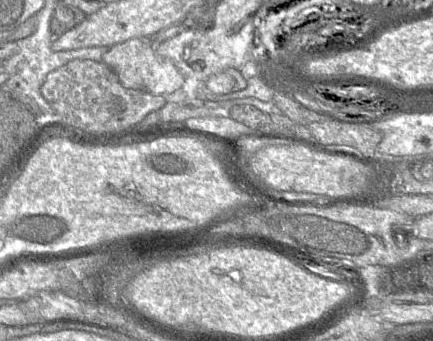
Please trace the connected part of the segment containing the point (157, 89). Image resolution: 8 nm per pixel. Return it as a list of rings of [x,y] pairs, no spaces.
[[[133,38],[111,46],[102,60],[118,76],[120,83],[128,89],[167,96],[179,94],[184,84],[184,75],[170,61],[158,55],[154,43],[148,38]]]

